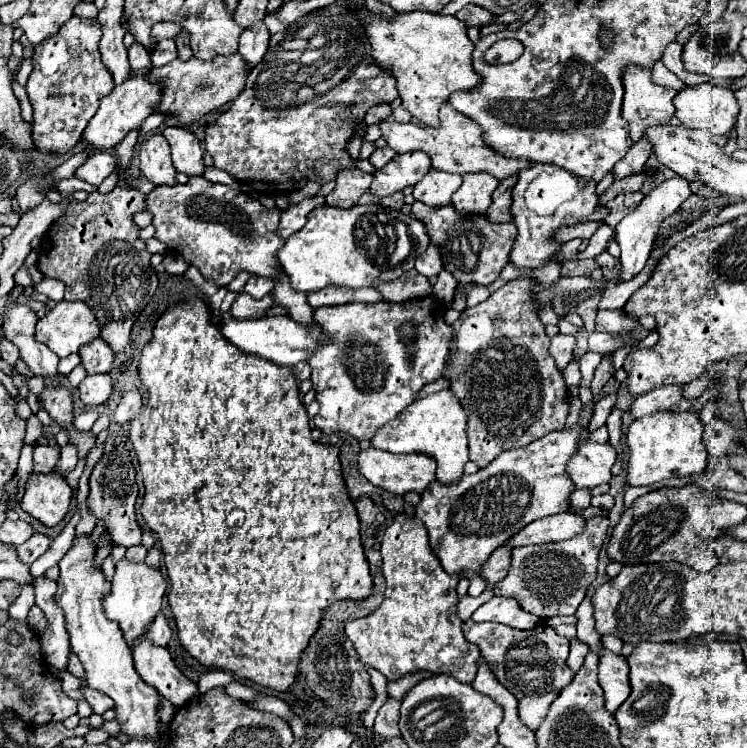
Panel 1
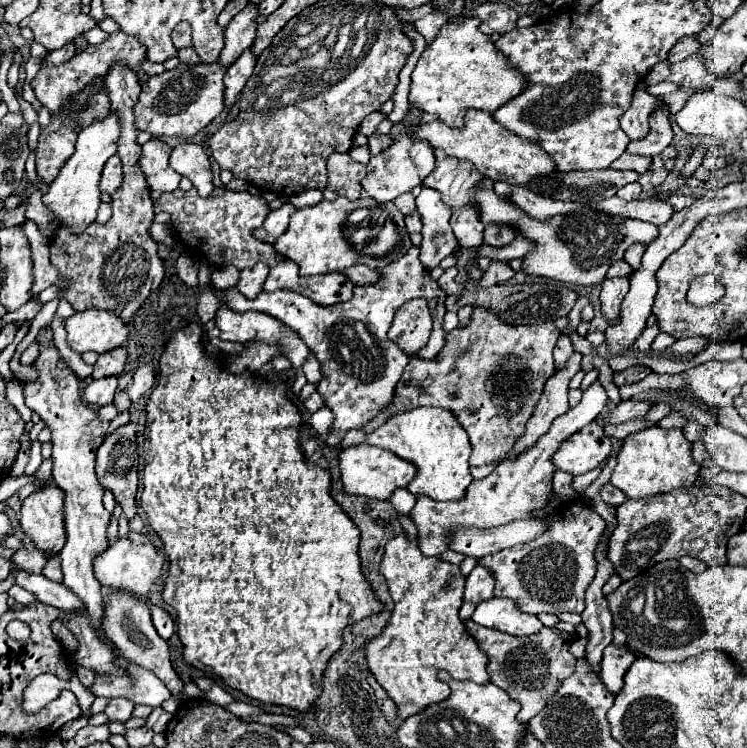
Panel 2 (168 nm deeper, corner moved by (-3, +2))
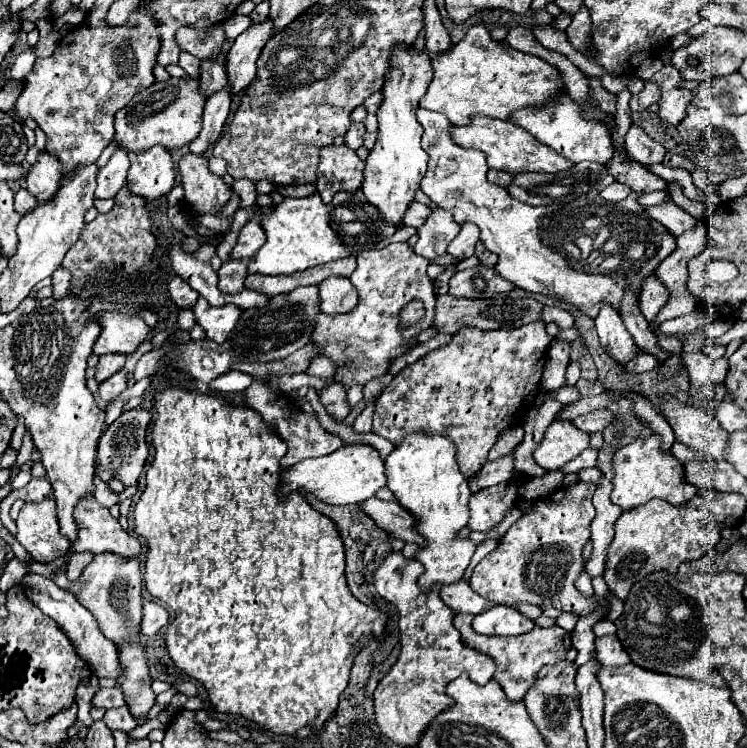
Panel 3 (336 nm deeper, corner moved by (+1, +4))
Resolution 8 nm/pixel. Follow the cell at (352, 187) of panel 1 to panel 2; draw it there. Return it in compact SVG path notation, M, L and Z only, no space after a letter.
M335 152L327 160L327 188L323 190L323 196L327 200L335 200L337 196L357 200L361 194L363 176L365 164L355 162L347 152Z

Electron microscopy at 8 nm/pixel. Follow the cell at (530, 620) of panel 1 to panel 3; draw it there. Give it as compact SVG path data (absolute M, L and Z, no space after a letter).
M495 606L473 618L473 628L487 636L519 636L531 632L533 626L533 620L523 616L513 606Z

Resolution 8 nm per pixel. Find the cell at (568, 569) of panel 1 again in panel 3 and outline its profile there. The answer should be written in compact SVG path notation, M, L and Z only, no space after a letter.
M577 482L575 486L563 486L555 490L553 494L539 498L533 504L531 512L521 516L507 530L503 542L475 566L471 580L469 580L471 588L483 598L495 604L505 604L505 606L511 606L511 604L533 604L539 608L553 606L553 608L559 608L563 612L571 612L577 616L585 616L593 612L599 606L599 600L589 600L575 588L575 580L583 572L583 548L589 542L589 524L595 516L595 508L591 504L593 492L595 492L593 484Z

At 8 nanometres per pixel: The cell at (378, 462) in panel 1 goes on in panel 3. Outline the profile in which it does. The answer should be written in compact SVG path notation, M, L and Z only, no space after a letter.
M345 444L329 456L309 458L301 464L295 464L281 476L281 492L289 494L291 490L305 488L327 504L357 504L375 496L379 488L387 486L385 462L379 456L379 450L369 444Z

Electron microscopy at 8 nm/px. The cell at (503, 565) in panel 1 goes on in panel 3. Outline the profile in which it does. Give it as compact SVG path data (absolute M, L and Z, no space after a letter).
M461 578L457 584L443 586L441 600L455 612L467 612L467 614L481 614L495 606L495 604L489 604L489 600L481 598L477 592L473 592L473 588L469 588L465 578Z

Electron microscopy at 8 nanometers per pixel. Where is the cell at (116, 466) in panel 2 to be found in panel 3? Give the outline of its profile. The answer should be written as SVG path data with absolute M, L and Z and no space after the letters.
M147 408L123 412L113 424L109 424L105 428L105 432L101 434L101 440L97 444L97 466L105 472L111 472L113 478L117 478L125 484L125 488L135 486L143 472L143 464L149 454L147 442L145 442L149 420L151 420L151 412Z

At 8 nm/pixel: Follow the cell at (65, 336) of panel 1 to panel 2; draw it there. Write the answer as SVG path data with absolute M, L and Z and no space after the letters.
M85 310L65 320L67 342L69 346L83 354L93 350L105 354L113 348L119 348L129 338L129 324L125 324L117 314L109 310Z

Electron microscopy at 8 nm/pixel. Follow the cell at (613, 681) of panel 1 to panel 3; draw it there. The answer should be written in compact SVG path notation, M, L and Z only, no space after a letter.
M603 636L595 640L595 652L597 652L597 660L601 662L601 666L605 668L615 668L615 666L625 666L631 662L629 654L623 650L619 638L613 636Z

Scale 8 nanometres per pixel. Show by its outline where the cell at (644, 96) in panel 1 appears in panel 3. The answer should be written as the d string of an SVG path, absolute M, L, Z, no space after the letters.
M631 124L627 136L625 136L625 144L627 144L627 152L633 160L641 162L641 164L653 164L653 162L661 162L663 156L665 156L665 148L655 142L653 138L647 136L647 132L637 126L637 124Z

